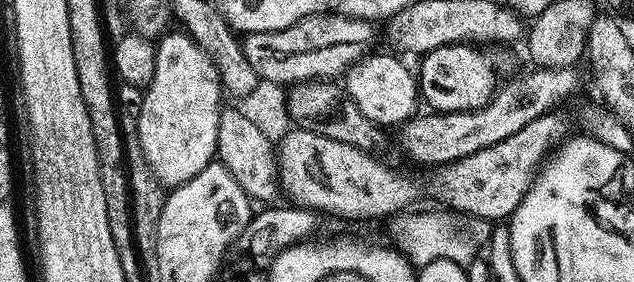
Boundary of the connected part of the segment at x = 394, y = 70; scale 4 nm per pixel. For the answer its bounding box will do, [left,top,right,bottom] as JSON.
[343,53,419,127]

